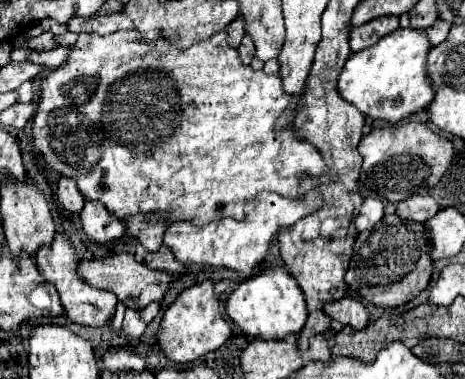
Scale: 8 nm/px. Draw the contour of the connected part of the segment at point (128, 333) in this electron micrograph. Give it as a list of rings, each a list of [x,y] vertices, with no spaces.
[[[126,309],[126,317],[124,317],[124,325],[122,325],[122,333],[124,333],[126,343],[128,345],[136,343],[140,339],[140,335],[144,333],[144,329],[146,329],[146,323],[140,319],[140,313]]]

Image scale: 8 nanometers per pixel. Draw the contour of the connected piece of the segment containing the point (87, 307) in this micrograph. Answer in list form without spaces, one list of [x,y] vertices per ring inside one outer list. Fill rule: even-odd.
[[[56,233],[56,239],[52,241],[52,247],[42,247],[36,255],[36,265],[40,269],[40,273],[44,275],[44,279],[48,283],[52,283],[58,293],[60,293],[60,301],[66,309],[66,317],[74,323],[86,325],[86,327],[102,327],[108,319],[114,317],[116,313],[116,295],[110,291],[102,291],[102,289],[94,289],[88,283],[84,283],[78,273],[76,273],[76,249],[68,243],[68,239],[62,233]]]

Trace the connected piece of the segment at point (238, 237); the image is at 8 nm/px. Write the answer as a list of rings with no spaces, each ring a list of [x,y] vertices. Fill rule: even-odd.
[[[308,191],[302,199],[286,199],[278,193],[260,193],[246,203],[246,217],[242,221],[236,219],[216,219],[208,225],[196,227],[192,223],[172,223],[164,231],[164,245],[174,253],[174,257],[186,265],[188,269],[200,269],[204,265],[210,267],[228,267],[250,277],[254,265],[258,265],[266,253],[272,237],[280,231],[280,227],[288,227],[300,217],[316,211],[324,203],[324,197],[318,191]]]

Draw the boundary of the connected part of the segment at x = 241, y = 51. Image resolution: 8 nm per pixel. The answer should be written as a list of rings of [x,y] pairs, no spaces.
[[[248,35],[242,39],[242,45],[238,47],[238,55],[240,55],[240,61],[244,65],[250,65],[250,61],[254,57],[254,43],[252,43],[252,39]]]

